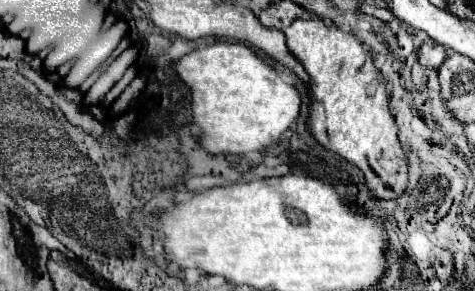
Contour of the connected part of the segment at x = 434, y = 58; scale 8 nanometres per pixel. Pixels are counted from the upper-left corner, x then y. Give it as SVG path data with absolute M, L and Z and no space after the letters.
M427 39L427 41L419 47L417 57L419 57L421 65L425 65L425 67L439 67L439 65L445 61L447 53L445 53L445 47L443 47L441 43L435 43L433 39Z

